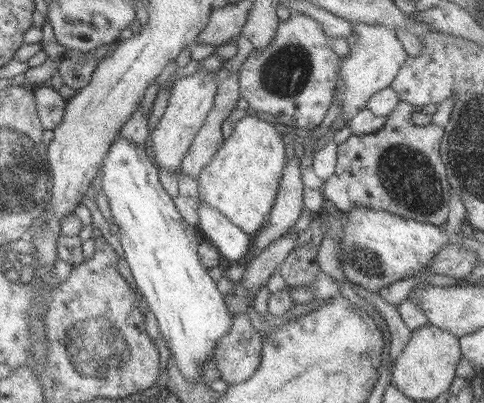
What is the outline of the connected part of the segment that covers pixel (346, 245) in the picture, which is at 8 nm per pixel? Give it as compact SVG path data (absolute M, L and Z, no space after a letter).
M357 206L348 212L348 224L344 224L344 237L340 241L342 272L353 284L370 291L391 285L398 280L422 276L444 244L449 243L444 226L405 219L401 216Z

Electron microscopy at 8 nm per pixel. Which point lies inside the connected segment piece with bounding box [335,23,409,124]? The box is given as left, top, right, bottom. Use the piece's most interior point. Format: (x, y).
(376, 55)

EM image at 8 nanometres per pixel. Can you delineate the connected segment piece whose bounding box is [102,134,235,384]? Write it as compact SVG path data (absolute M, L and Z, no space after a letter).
M120 134L112 144L102 164L102 186L108 197L115 224L119 226L118 238L125 252L125 260L132 270L137 288L158 320L159 334L174 357L178 370L192 384L201 382L202 363L205 360L213 360L214 349L218 341L232 328L235 316L231 313L225 296L216 287L217 282L210 277L209 270L202 266L198 252L202 242L201 233L190 226L178 212L173 198L162 186L158 166L154 165L146 154L145 144L130 143Z

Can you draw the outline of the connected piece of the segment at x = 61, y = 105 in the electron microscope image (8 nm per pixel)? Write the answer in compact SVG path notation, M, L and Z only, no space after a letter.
M40 86L34 89L35 103L41 126L54 131L64 119L67 101L53 87Z

